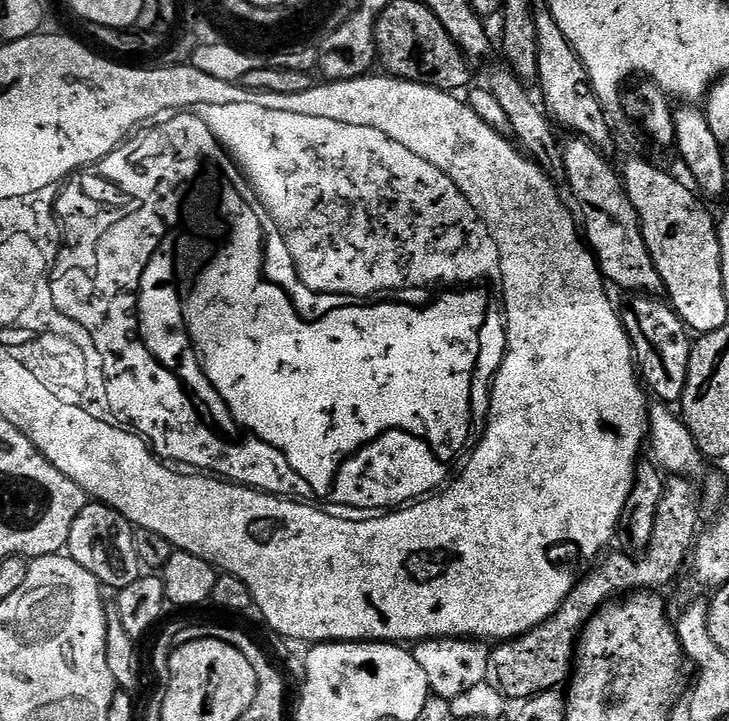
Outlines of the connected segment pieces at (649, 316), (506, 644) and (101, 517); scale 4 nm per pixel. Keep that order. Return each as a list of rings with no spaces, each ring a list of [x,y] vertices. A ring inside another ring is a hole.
[[[634,292],[627,298],[629,300],[625,302],[624,308],[622,304],[624,328],[642,357],[643,367],[645,364],[656,371],[652,376],[652,388],[650,384],[651,395],[656,395],[657,401],[675,405],[684,392],[684,383],[688,377],[688,363],[694,343],[690,329],[673,310],[671,303],[659,295]]]
[[[672,476],[665,483],[662,506],[658,506],[653,533],[643,555],[636,557],[622,550],[607,553],[581,580],[579,577],[573,583],[570,594],[566,594],[562,606],[554,614],[550,614],[546,622],[542,622],[526,634],[497,643],[491,649],[491,675],[509,701],[523,702],[529,700],[531,696],[551,692],[559,689],[561,687],[559,684],[564,679],[563,684],[569,679],[570,667],[582,631],[592,617],[613,599],[612,595],[620,598],[637,590],[660,590],[658,588],[670,583],[679,574],[684,559],[687,561],[693,551],[694,541],[701,527],[702,496],[692,483],[691,479],[682,476]]]
[[[89,502],[70,526],[67,555],[71,556],[73,564],[82,566],[82,570],[90,570],[90,574],[94,574],[94,578],[105,589],[125,588],[142,575],[142,564],[136,557],[132,530],[133,525],[113,508],[107,508],[99,502]]]

